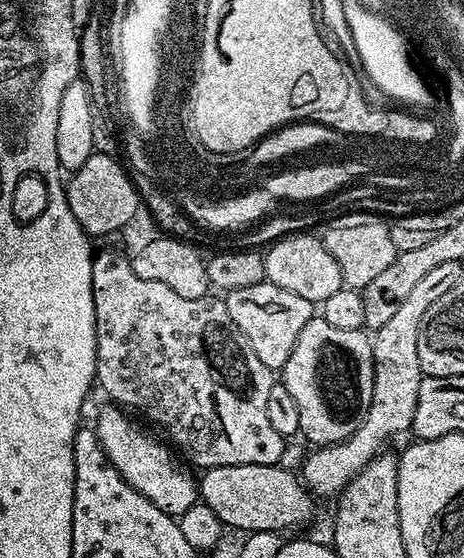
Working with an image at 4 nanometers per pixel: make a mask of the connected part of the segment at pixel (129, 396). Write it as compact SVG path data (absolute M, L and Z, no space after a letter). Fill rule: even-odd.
M99 251L92 262L92 302L96 310L96 370L94 374L97 387L99 389L102 387L114 399L111 401L115 405L137 414L143 421L151 420L152 423L166 428L167 434L170 435L169 443L195 469L247 466L248 463L277 465L282 459L284 437L276 434L276 430L268 423L268 394L276 383L275 373L268 366L264 366L260 358L256 358L256 353L252 351L248 338L244 338L244 334L240 334L240 326L232 322L232 314L228 314L225 299L213 300L212 297L213 295L207 294L200 298L180 298L180 294L176 294L176 290L170 289L169 286L164 286L164 282L148 282L148 278L140 278L136 274L129 255L126 257L122 252Z

